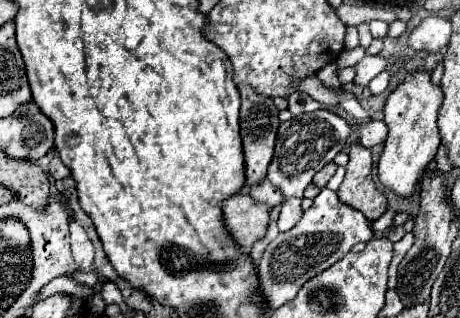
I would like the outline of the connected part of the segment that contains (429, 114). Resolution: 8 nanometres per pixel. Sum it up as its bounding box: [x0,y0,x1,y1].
[378,71,442,197]

